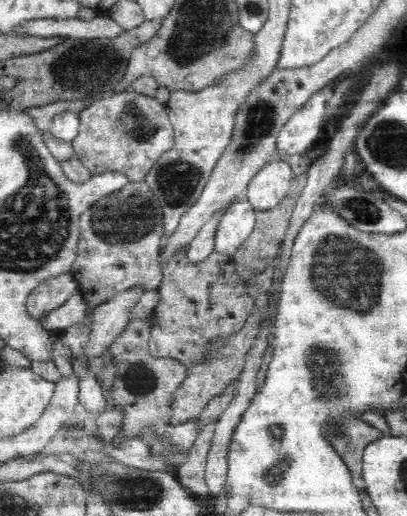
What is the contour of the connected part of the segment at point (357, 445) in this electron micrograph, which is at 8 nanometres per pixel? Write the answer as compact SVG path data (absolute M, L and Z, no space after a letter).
M344 417L331 418L322 434L352 470L354 480L363 478L363 450L382 432L360 418Z

